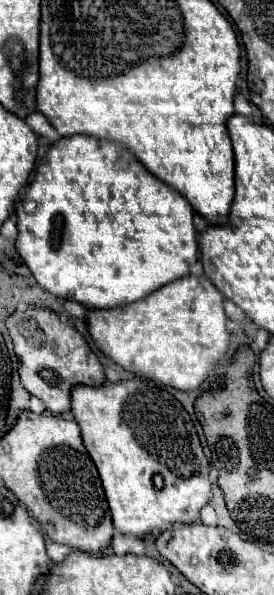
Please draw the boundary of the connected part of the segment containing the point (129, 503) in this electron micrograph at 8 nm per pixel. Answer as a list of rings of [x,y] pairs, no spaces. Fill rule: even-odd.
[[[140,377],[122,383],[104,383],[102,387],[78,385],[72,391],[72,413],[80,423],[84,447],[88,449],[104,483],[114,529],[118,533],[144,539],[150,533],[172,529],[174,523],[192,525],[200,521],[200,509],[208,505],[212,497],[212,485],[208,479],[210,463],[202,451],[190,415],[174,395],[170,395],[164,387]],[[156,475],[160,475],[164,481],[162,489],[156,489],[154,485]]]

